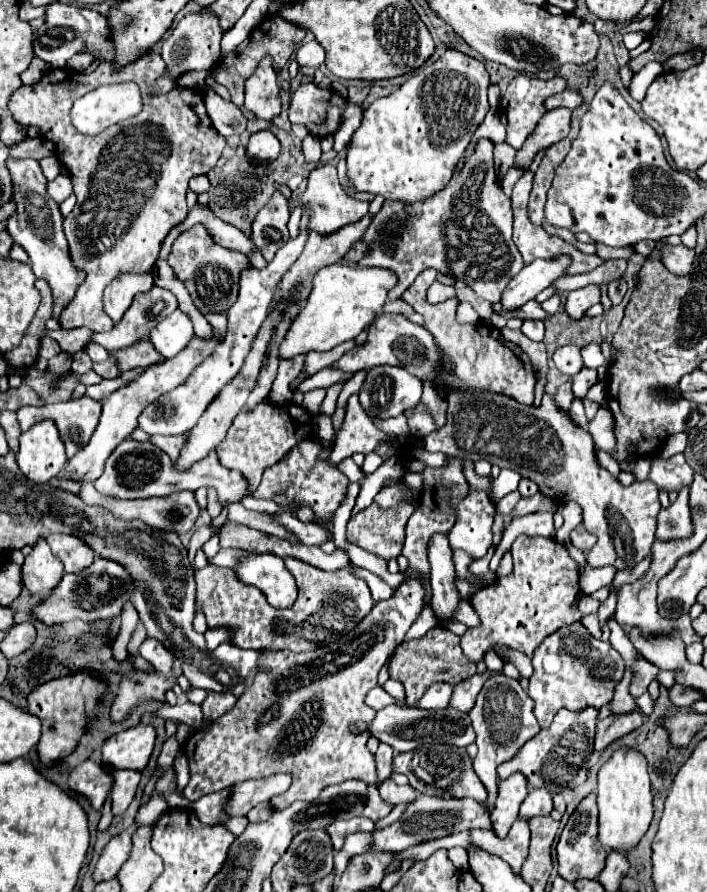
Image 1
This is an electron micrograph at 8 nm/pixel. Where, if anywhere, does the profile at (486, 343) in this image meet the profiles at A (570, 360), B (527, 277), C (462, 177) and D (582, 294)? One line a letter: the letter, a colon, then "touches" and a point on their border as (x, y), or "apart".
A: apart
B: apart
C: touches (417, 276)
D: apart

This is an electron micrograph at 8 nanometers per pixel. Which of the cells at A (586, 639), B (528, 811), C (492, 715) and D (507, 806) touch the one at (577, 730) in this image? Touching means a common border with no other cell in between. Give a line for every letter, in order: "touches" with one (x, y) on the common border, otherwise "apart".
A: touches (569, 710)
B: touches (541, 788)
C: touches (515, 754)
D: touches (520, 774)

